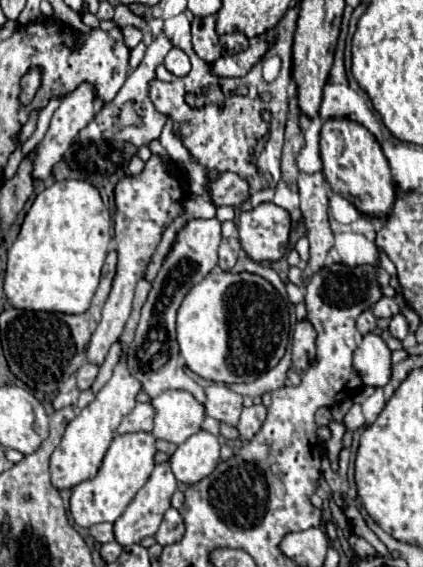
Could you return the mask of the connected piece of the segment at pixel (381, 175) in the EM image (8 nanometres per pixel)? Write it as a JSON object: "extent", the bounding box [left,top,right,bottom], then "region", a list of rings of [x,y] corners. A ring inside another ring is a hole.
{"extent":[321,119,397,221],"region":[[[331,119],[323,123],[321,129],[321,161],[323,175],[335,193],[351,199],[355,207],[367,215],[385,221],[393,211],[393,201],[397,199],[397,189],[391,179],[389,161],[385,159],[381,145],[375,137],[357,121]]]}

